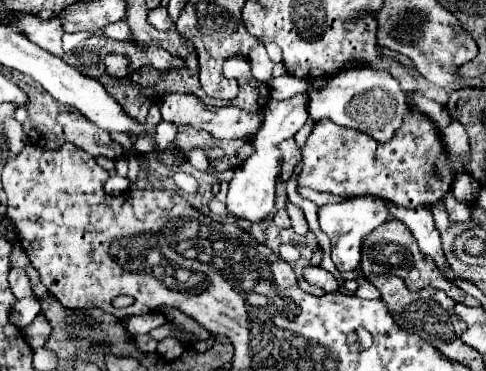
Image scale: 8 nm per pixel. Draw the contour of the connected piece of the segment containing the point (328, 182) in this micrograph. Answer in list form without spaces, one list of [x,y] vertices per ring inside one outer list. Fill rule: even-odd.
[[[408,110],[400,130],[384,144],[364,132],[334,124],[328,118],[318,120],[306,140],[306,146],[302,148],[302,172],[300,172],[298,184],[318,190],[318,192],[330,192],[340,198],[376,196],[376,198],[384,198],[396,206],[420,208],[420,206],[432,206],[432,204],[440,202],[450,192],[450,188],[454,184],[454,170],[448,164],[448,154],[446,154],[446,148],[442,142],[442,134],[434,126],[434,122],[422,112]]]

